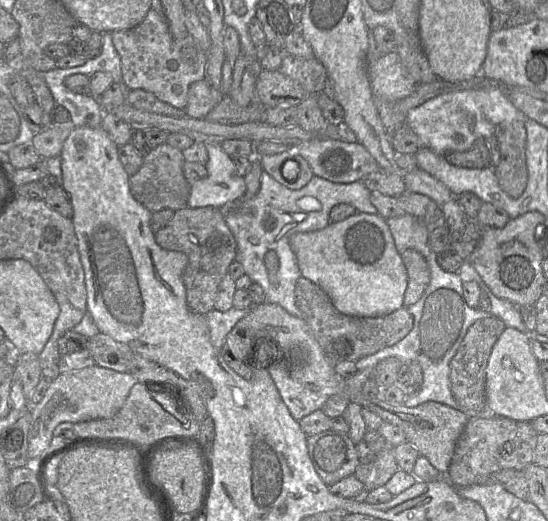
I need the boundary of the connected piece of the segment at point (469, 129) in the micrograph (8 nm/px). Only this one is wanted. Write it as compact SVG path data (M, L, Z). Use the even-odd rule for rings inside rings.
M499 87L450 90L410 109L406 115L406 123L419 137L421 146L440 155L466 151L476 139L494 135L498 124L525 119Z

